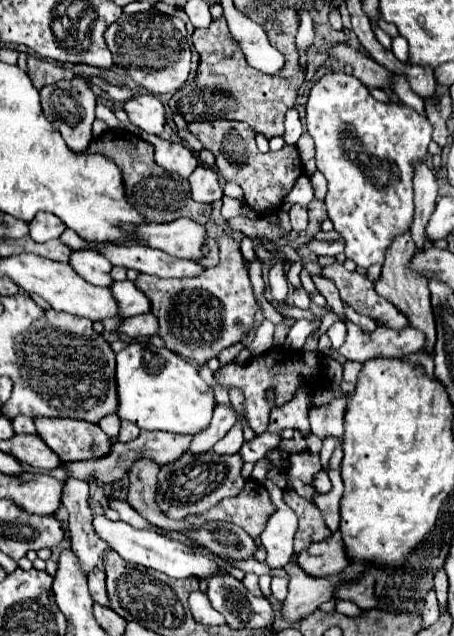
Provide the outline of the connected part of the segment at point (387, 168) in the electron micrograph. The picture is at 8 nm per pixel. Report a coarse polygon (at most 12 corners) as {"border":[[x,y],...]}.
{"border":[[348,74],[306,102],[326,208],[358,268],[414,220],[426,116]]}

